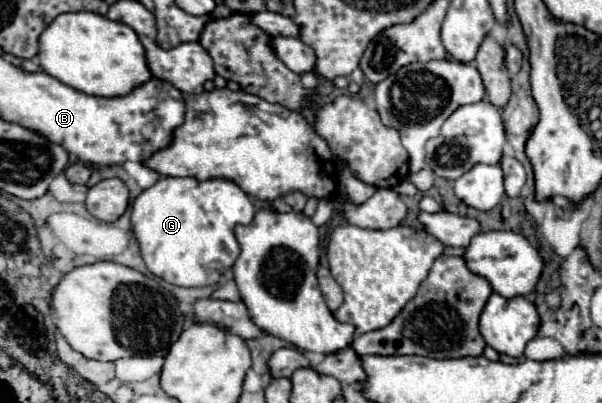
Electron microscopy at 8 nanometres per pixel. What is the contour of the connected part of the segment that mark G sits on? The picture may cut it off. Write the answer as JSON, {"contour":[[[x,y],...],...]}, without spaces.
{"contour":[[[162,176],[132,206],[132,228],[146,268],[168,284],[188,288],[218,284],[222,270],[232,268],[240,254],[234,236],[236,224],[250,224],[252,218],[254,204],[250,196],[224,178],[196,180],[190,176]]]}

